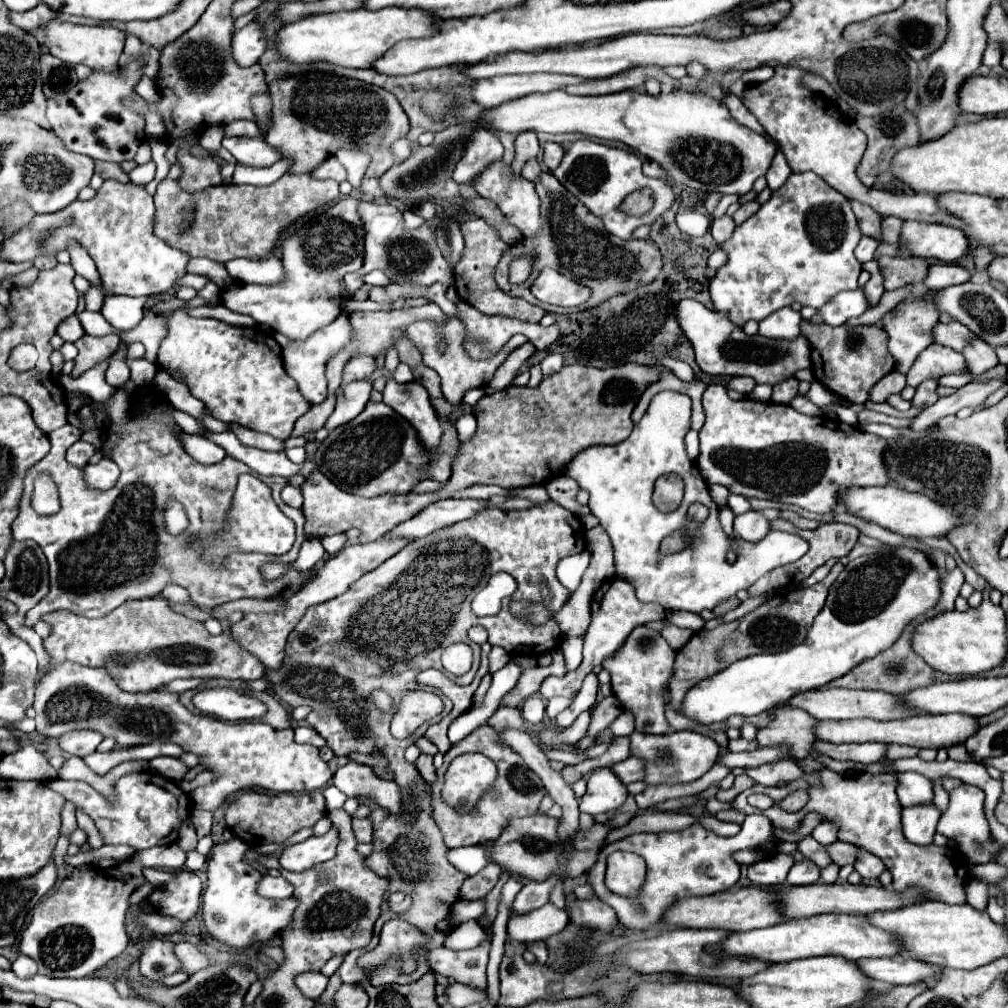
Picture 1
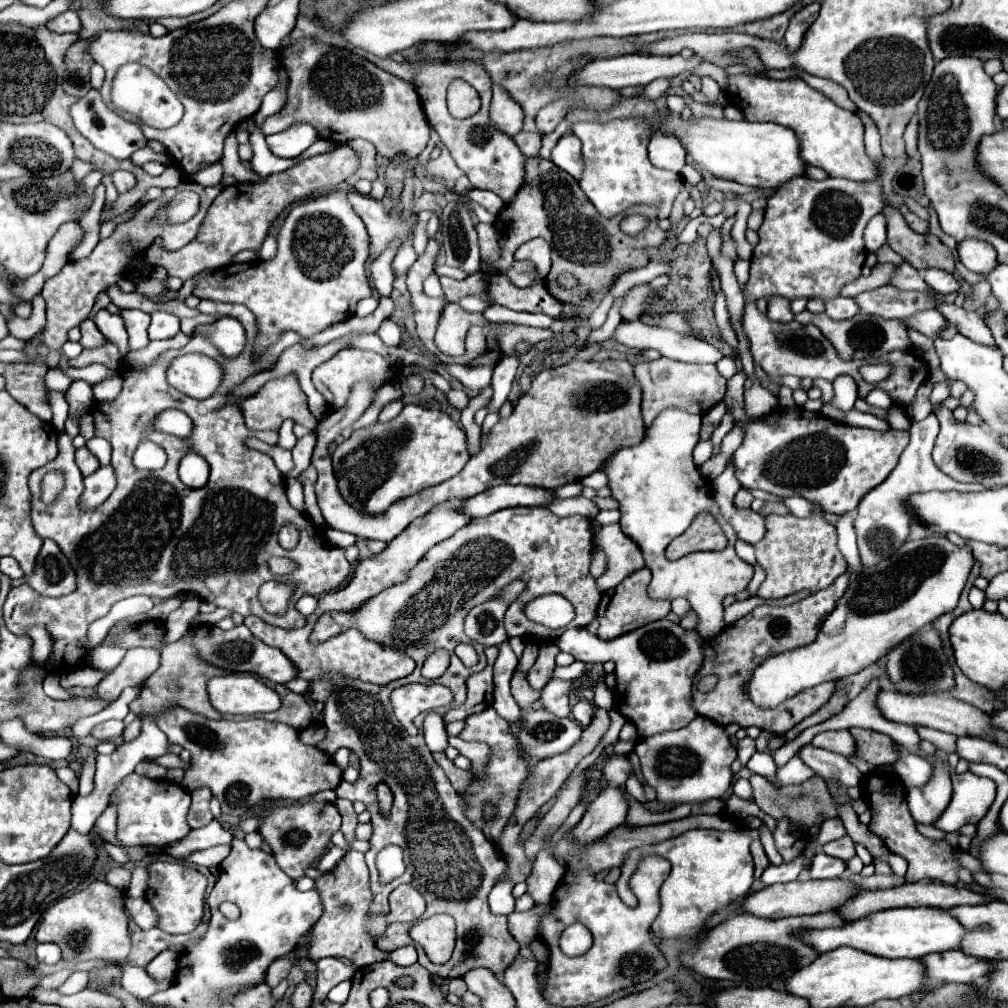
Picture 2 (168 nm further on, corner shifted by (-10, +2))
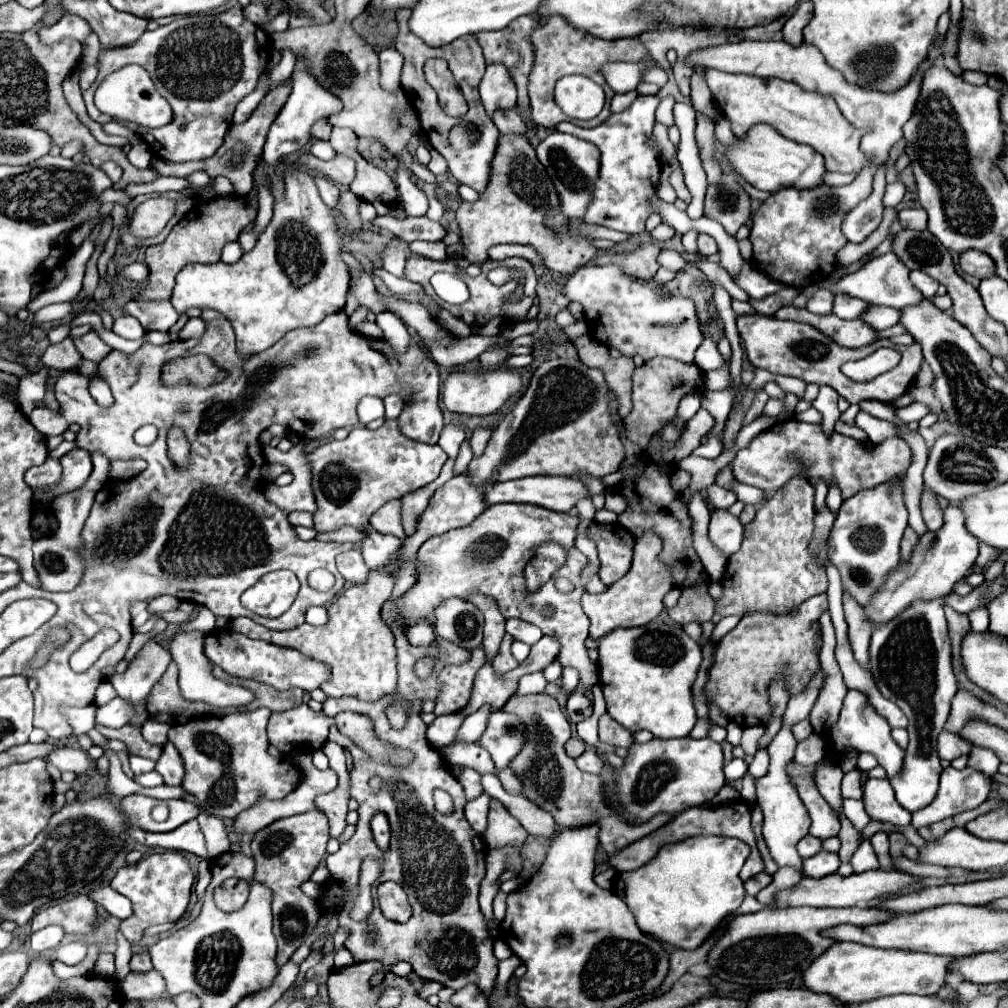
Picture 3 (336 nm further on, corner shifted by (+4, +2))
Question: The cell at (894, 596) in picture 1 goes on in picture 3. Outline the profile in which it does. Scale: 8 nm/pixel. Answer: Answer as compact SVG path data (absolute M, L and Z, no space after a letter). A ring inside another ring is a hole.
M948 505L944 509L944 525L938 531L934 533L928 531L924 537L920 537L918 545L912 551L910 567L906 567L904 571L902 569L904 565L900 565L896 571L892 571L892 575L888 575L888 583L884 585L884 591L878 591L872 597L872 607L864 607L866 615L876 625L886 623L888 619L894 619L896 615L900 615L900 611L904 611L916 599L936 599L936 597L940 599L948 595L954 583L964 575L968 575L968 571L972 569L978 557L978 539L966 529L964 521L966 517L962 509L956 505Z

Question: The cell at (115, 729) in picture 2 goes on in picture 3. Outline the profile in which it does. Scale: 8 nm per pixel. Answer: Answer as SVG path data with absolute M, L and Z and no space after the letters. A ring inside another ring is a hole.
M116 697L116 699L110 701L108 705L98 707L98 711L96 711L96 723L102 723L102 725L106 725L106 727L118 729L118 727L126 725L134 715L146 713L146 703L148 703L148 699L144 699L142 705L136 707L136 705L126 703L124 699Z

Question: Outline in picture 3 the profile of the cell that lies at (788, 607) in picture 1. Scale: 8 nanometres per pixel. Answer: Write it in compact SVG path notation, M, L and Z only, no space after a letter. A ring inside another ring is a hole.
M822 593L804 601L800 607L796 607L796 611L790 611L788 615L756 613L742 617L740 623L716 645L716 663L710 669L710 681L706 685L708 703L716 701L716 705L726 711L728 719L742 727L764 725L770 719L768 683L772 675L776 675L776 671L784 671L788 689L792 695L796 695L808 685L812 671L820 667L820 641L816 639L816 633L820 631L818 619L826 609L828 601L826 593Z

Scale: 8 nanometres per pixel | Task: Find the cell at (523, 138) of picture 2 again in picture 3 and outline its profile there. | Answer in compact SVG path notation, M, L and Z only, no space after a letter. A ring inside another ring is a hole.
M502 109L502 111L494 111L492 121L496 123L500 133L526 133L526 123L520 117L520 113L514 109Z

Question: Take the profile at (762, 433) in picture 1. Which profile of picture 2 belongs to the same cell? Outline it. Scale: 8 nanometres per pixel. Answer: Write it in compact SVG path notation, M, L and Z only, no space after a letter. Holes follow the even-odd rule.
M736 373L726 387L722 403L734 417L736 425L744 427L744 441L734 451L736 479L744 489L762 489L778 497L804 497L818 503L826 513L852 513L860 499L878 487L882 479L896 467L900 453L908 445L906 431L888 429L874 431L864 427L852 427L824 417L822 413L806 411L804 407L782 407L776 413L750 419L744 409L742 385L744 373ZM780 451L780 473L778 473Z

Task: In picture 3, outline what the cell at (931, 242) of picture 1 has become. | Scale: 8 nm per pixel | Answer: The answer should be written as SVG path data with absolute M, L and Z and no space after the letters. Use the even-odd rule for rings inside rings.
M966 251L964 255L960 255L960 267L962 271L978 279L988 279L996 275L994 261L982 251Z

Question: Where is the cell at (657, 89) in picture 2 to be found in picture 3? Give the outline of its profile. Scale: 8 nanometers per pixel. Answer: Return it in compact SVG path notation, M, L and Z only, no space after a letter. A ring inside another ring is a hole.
M630 91L630 93L624 93L624 95L614 95L612 111L624 111L632 103L634 97L636 97L636 91Z

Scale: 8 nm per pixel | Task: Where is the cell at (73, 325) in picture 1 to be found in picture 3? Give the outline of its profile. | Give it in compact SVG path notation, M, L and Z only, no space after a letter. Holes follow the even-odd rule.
M90 331L90 333L86 333L86 335L78 337L78 339L74 339L74 345L82 353L84 359L90 359L94 363L100 363L112 351L112 347L108 347L94 331Z

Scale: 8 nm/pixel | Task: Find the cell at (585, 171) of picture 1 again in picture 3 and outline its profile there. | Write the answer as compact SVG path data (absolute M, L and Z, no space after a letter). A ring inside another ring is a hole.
M638 95L634 103L622 113L612 113L604 123L592 129L582 129L574 123L560 123L556 129L562 133L572 133L580 139L594 143L602 151L602 169L600 179L596 181L594 201L588 209L584 221L604 225L624 233L640 233L644 231L644 221L652 213L648 205L648 197L656 193L662 163L658 159L658 151L650 145L652 127L654 127L654 111L658 107L658 95Z

